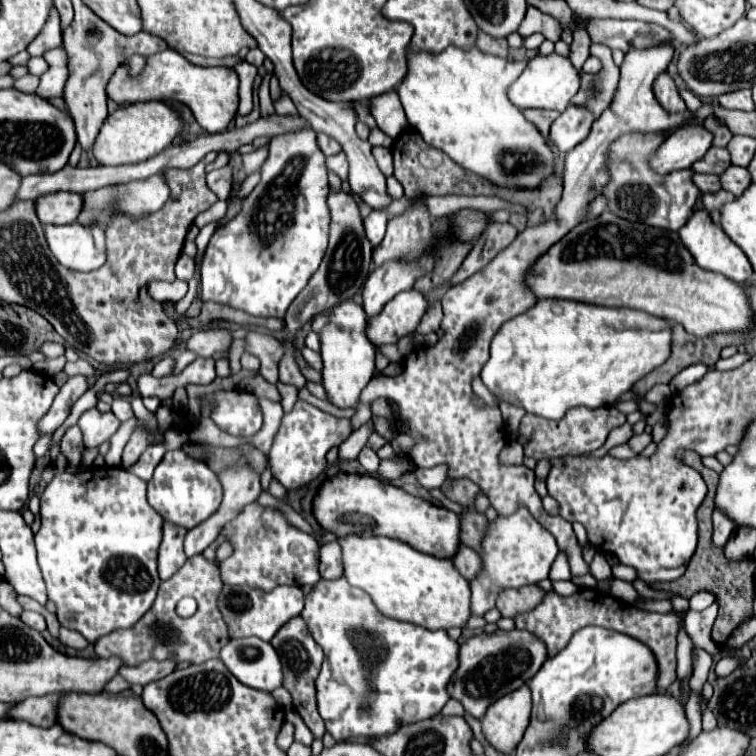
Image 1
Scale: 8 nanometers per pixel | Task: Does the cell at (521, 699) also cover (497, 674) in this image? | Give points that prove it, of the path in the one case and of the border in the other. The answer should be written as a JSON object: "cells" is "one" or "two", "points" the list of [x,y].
{"cells":"two","points":[[481,720],[487,709],[497,699],[520,689],[521,685],[528,682]]}

